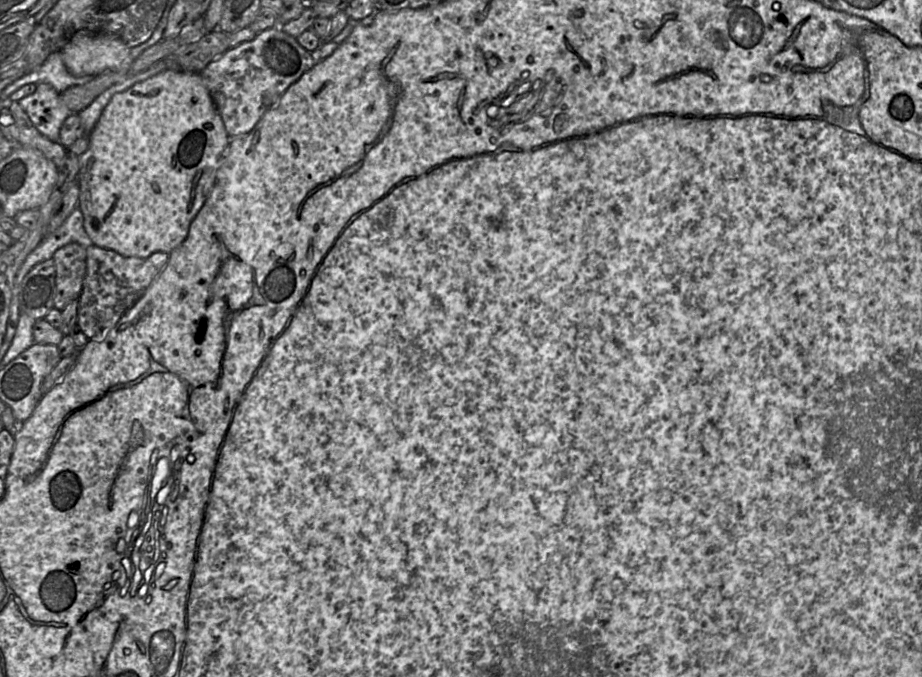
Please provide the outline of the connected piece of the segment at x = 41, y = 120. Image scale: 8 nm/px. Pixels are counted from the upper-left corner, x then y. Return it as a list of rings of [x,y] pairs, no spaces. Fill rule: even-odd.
[[[39,83],[34,93],[18,101],[21,108],[27,113],[38,132],[52,142],[59,142],[60,129],[64,121],[72,112],[63,103],[60,93],[50,84]]]

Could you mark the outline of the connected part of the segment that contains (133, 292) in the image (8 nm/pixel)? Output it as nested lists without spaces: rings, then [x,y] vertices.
[[[86,242],[86,275],[78,298],[77,325],[91,338],[103,336],[143,296],[153,280],[166,266],[169,254],[155,252],[148,257],[125,257]]]

